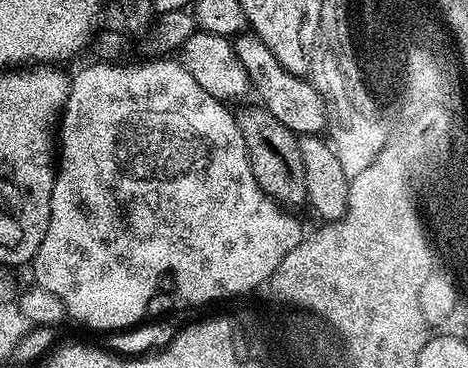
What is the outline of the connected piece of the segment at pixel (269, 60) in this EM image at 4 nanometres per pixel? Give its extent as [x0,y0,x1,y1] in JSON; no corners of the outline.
[233,33,327,136]

